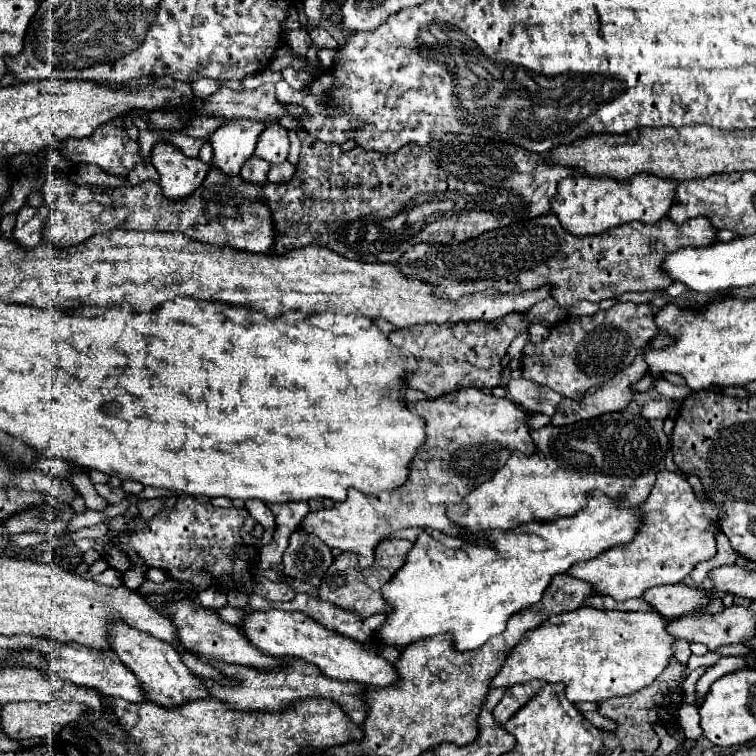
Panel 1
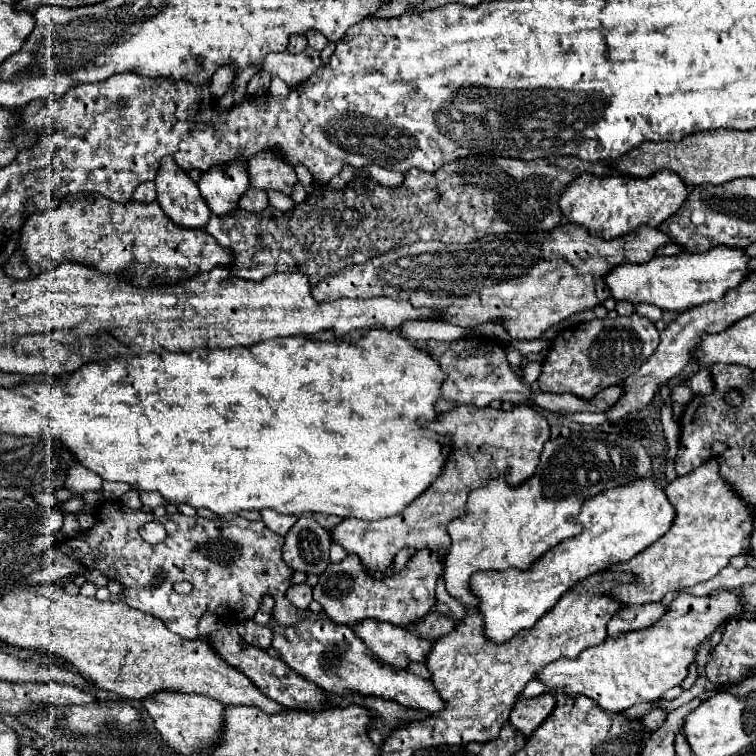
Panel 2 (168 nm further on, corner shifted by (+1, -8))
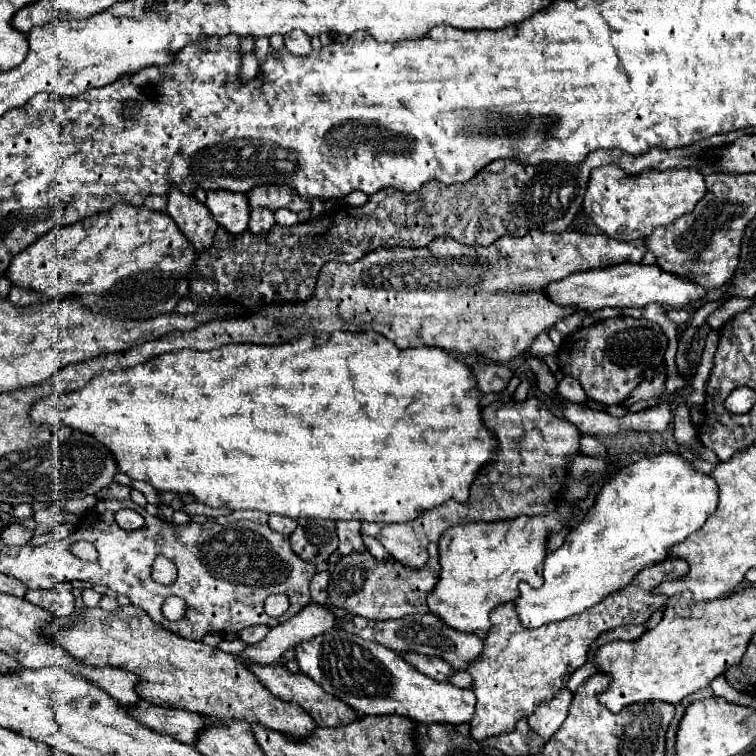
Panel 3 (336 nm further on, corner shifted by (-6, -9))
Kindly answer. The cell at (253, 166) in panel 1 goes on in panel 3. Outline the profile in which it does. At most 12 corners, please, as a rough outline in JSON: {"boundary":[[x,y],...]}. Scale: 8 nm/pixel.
{"boundary":[[268,209],[250,213],[248,231],[266,235],[274,225],[274,213]]}

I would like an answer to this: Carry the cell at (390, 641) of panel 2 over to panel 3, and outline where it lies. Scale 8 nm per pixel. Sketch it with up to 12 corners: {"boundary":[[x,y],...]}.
{"boundary":[[416,653],[402,655],[408,663],[436,679],[450,681],[452,665]]}

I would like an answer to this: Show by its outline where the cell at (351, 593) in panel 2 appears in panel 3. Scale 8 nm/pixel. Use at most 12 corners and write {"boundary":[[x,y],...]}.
{"boundary":[[436,543],[422,569],[352,551],[328,603],[374,621],[428,613]]}

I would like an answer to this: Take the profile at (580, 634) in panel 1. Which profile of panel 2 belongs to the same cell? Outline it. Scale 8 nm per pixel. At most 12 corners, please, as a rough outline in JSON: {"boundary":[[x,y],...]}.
{"boundary":[[679,594],[657,624],[607,636],[535,680],[605,712],[659,700],[741,610]]}

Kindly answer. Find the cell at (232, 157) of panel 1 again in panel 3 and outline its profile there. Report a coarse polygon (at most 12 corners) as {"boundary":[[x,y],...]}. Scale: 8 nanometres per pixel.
{"boundary":[[210,191],[206,207],[230,235],[250,219],[244,193]]}

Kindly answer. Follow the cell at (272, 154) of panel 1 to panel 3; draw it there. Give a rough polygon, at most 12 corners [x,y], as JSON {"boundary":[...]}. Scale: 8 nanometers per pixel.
{"boundary":[[260,185],[248,191],[250,209],[310,209],[292,187]]}

